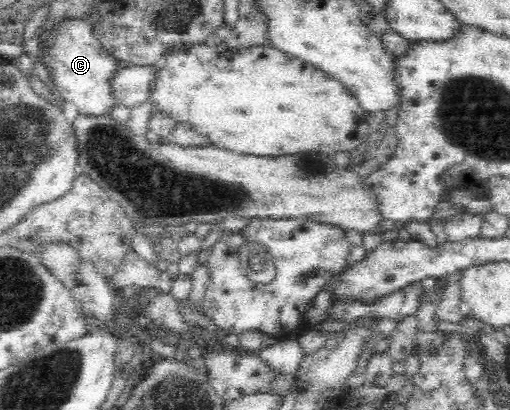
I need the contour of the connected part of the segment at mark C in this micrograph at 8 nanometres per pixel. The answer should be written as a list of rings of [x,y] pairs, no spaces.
[[[80,19],[68,21],[66,25],[59,25],[52,30],[48,38],[48,51],[44,58],[39,58],[45,67],[52,69],[52,80],[54,80],[54,87],[57,96],[61,98],[61,102],[70,102],[76,105],[79,114],[92,117],[108,117],[110,116],[111,109],[119,105],[117,99],[113,94],[113,83],[111,81],[117,74],[116,56],[110,54],[108,50],[104,50],[104,46],[100,44],[98,39],[94,38],[92,26]]]

